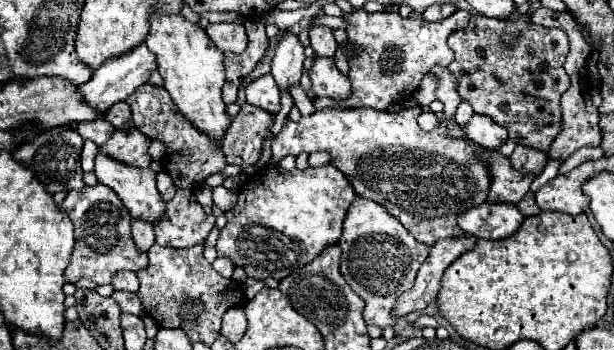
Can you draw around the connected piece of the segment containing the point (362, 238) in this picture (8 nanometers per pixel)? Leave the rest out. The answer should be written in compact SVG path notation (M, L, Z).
M362 197L350 205L348 215L344 219L344 233L338 243L342 249L340 271L344 279L350 283L350 287L364 299L366 323L382 329L394 327L396 325L396 317L392 315L394 303L406 289L414 285L416 273L428 257L428 247L410 237L404 225L390 213L386 213L382 205L366 201Z

